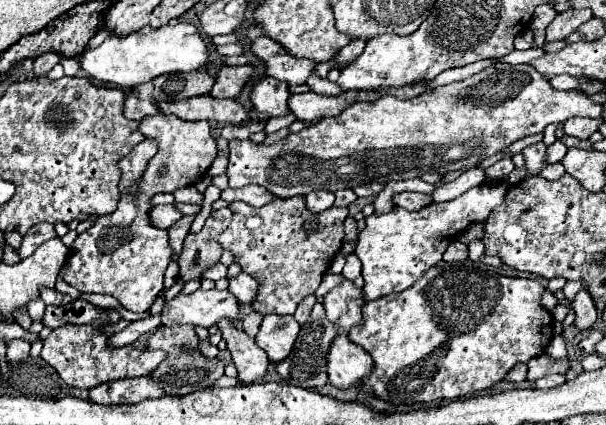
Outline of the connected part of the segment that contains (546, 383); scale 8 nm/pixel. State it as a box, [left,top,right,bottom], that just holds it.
[535,375,565,389]

